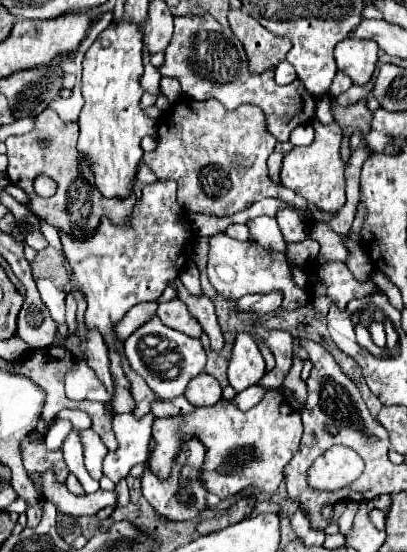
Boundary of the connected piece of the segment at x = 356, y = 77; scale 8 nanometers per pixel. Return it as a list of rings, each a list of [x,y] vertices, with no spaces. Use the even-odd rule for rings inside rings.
[[[345,38],[335,46],[337,68],[347,74],[353,84],[367,84],[377,64],[377,44],[373,40]]]

